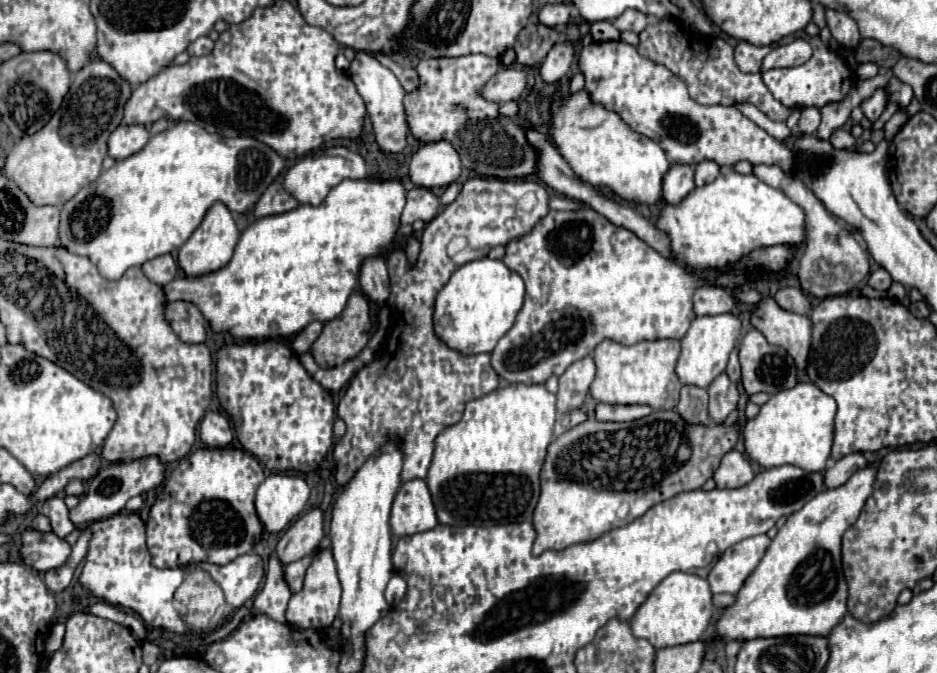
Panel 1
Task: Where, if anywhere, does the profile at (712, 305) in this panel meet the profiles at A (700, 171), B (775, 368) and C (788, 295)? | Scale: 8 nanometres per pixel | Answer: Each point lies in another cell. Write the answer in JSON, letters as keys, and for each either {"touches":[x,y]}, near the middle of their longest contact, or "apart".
{"A":"apart","B":"apart","C":"apart"}

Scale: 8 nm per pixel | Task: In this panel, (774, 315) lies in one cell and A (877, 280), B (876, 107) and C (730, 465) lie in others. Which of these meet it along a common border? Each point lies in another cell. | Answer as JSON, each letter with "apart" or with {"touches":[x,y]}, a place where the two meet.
{"A":"apart","B":"apart","C":"apart"}

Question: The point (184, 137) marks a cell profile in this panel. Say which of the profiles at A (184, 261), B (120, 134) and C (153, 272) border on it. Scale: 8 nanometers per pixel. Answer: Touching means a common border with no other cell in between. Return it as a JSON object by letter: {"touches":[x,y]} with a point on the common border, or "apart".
{"A":{"touches":[203,218]},"B":{"touches":[134,152]},"C":{"touches":[157,256]}}

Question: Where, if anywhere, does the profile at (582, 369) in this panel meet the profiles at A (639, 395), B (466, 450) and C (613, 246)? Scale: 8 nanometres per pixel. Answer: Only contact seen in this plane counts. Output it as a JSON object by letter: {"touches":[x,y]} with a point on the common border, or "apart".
{"A":{"touches":[593,378]},"B":{"touches":[555,403]},"C":{"touches":[573,362]}}

